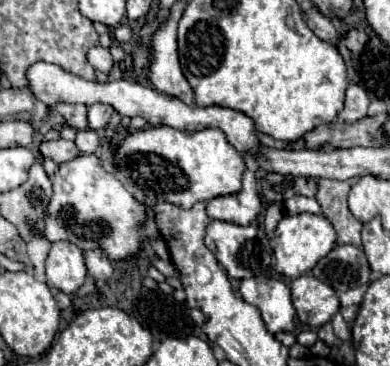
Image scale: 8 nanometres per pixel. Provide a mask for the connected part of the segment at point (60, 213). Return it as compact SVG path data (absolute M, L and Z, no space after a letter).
M81 154L59 166L53 176L53 198L45 208L41 236L49 242L71 242L81 250L101 248L111 260L123 260L137 254L143 240L159 236L159 230L153 220L147 220L145 206L139 204L99 162L101 160L95 154Z

